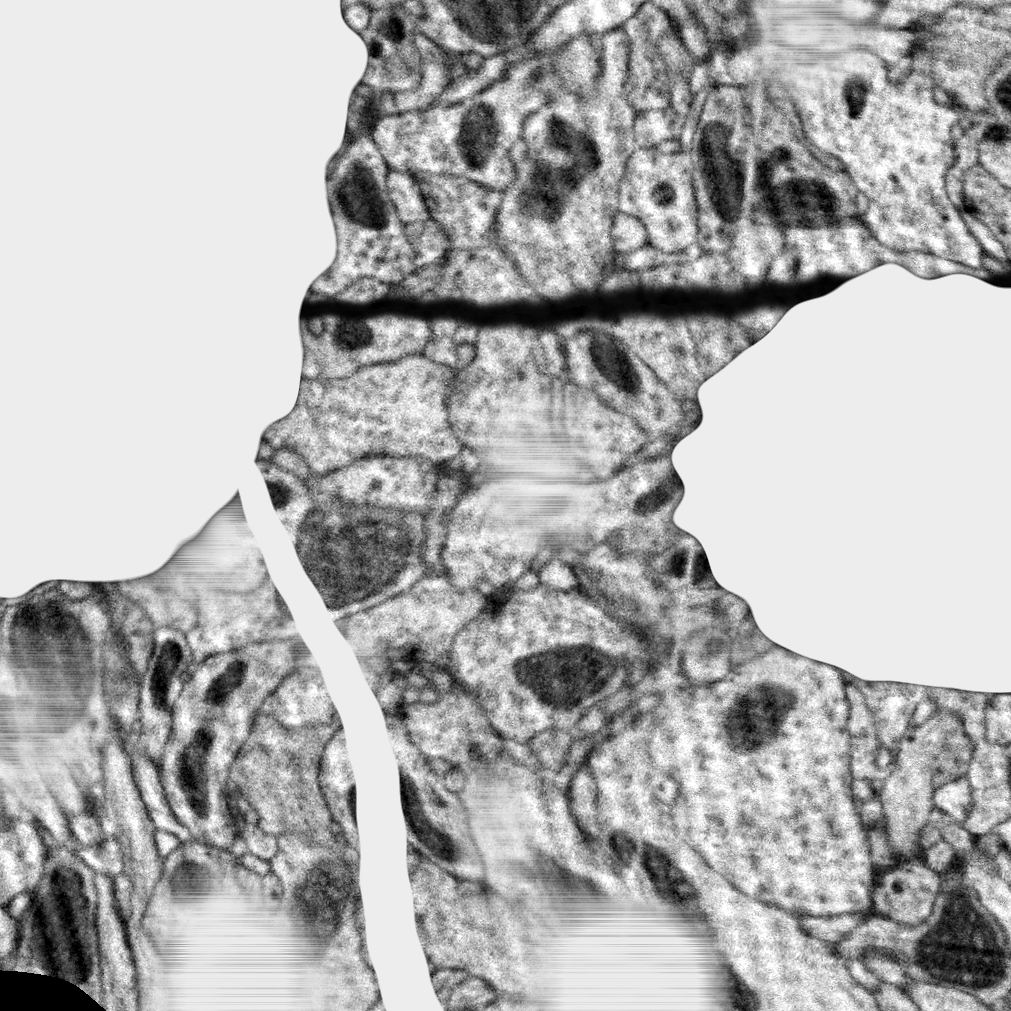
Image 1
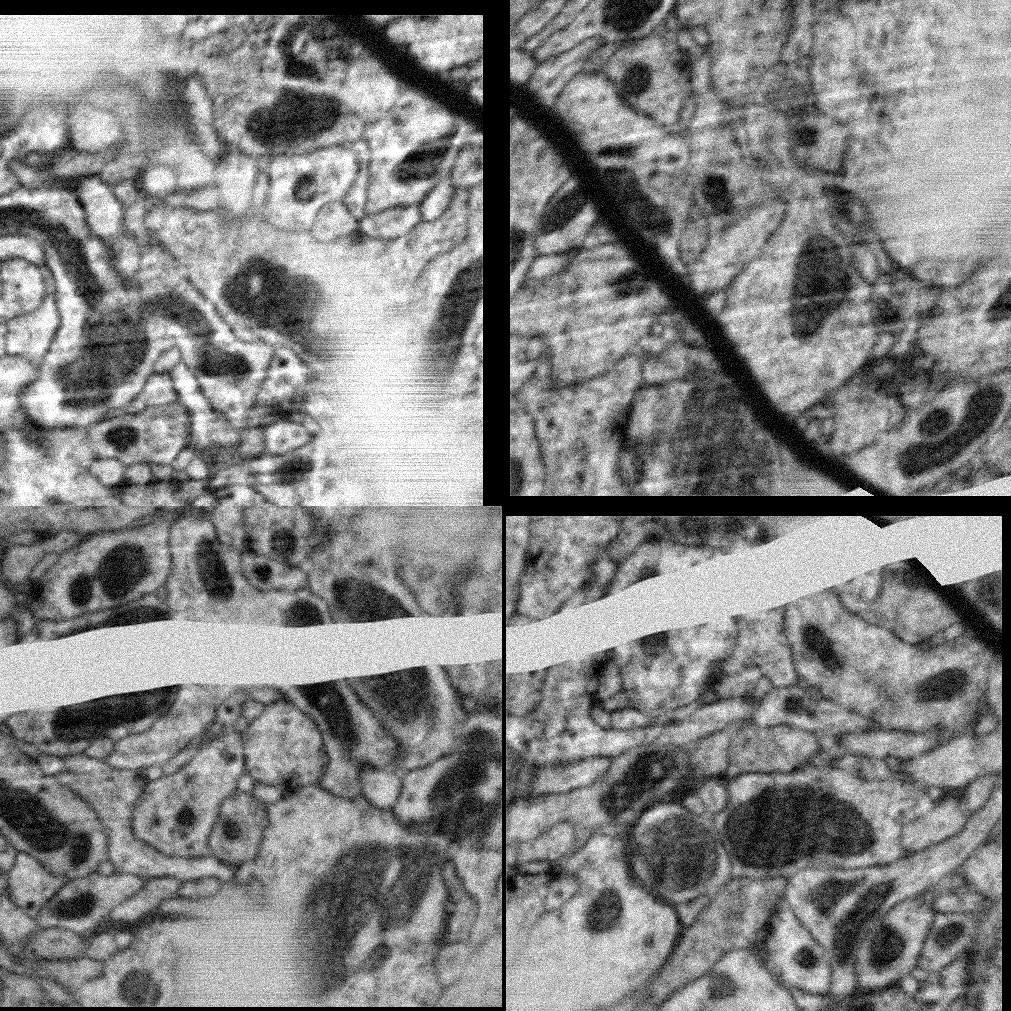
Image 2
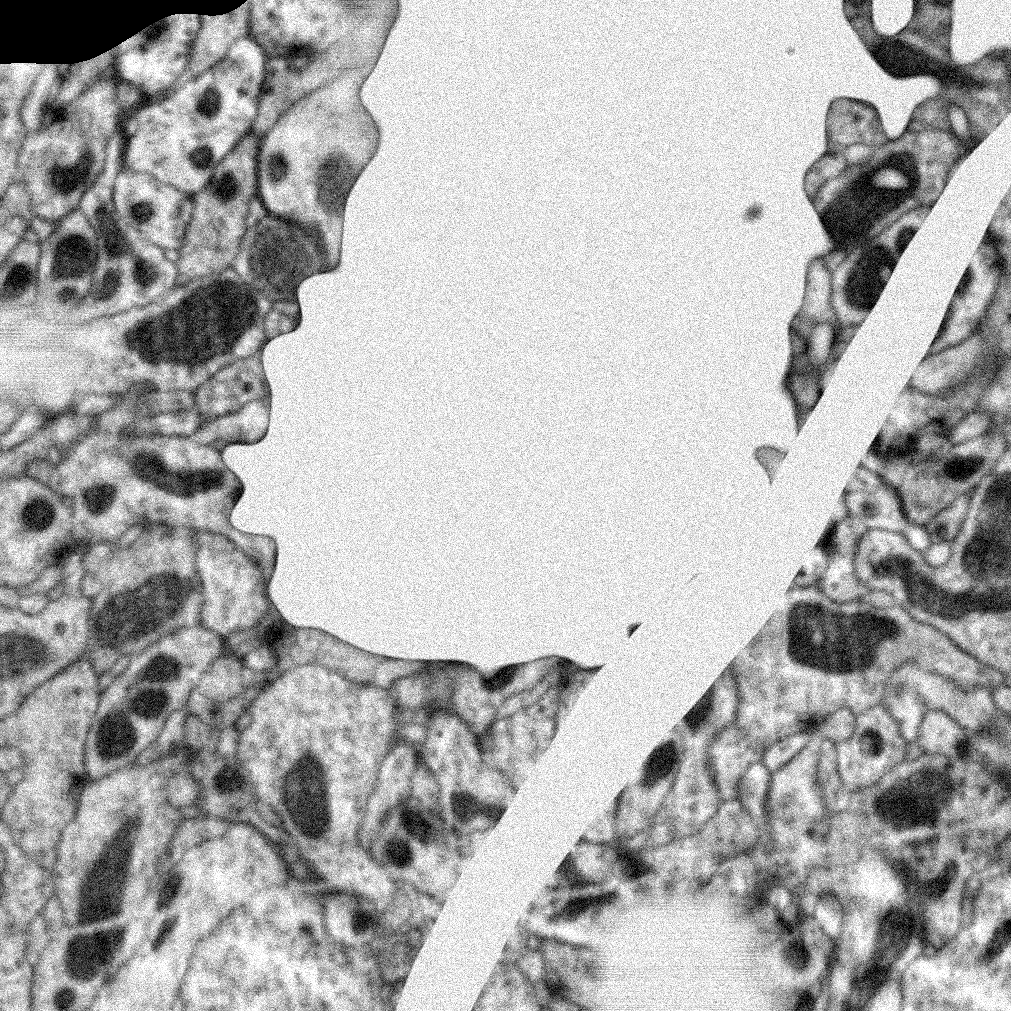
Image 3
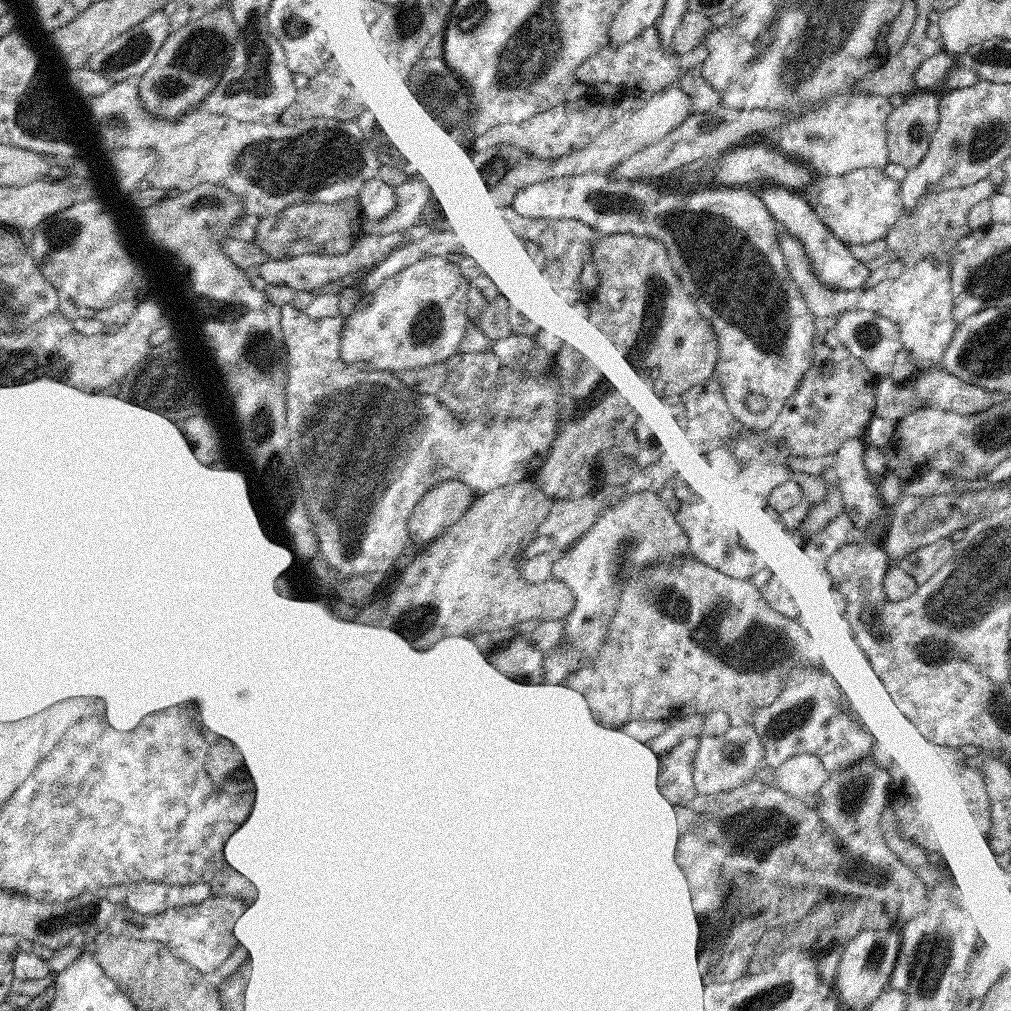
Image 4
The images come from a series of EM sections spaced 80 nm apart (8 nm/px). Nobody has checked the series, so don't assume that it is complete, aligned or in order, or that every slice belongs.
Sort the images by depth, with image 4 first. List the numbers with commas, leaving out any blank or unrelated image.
4, 3, 2, 1

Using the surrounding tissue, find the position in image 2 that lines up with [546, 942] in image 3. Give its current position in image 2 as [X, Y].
[678, 120]

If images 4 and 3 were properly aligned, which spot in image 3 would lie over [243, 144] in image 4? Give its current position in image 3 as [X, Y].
[147, 328]

